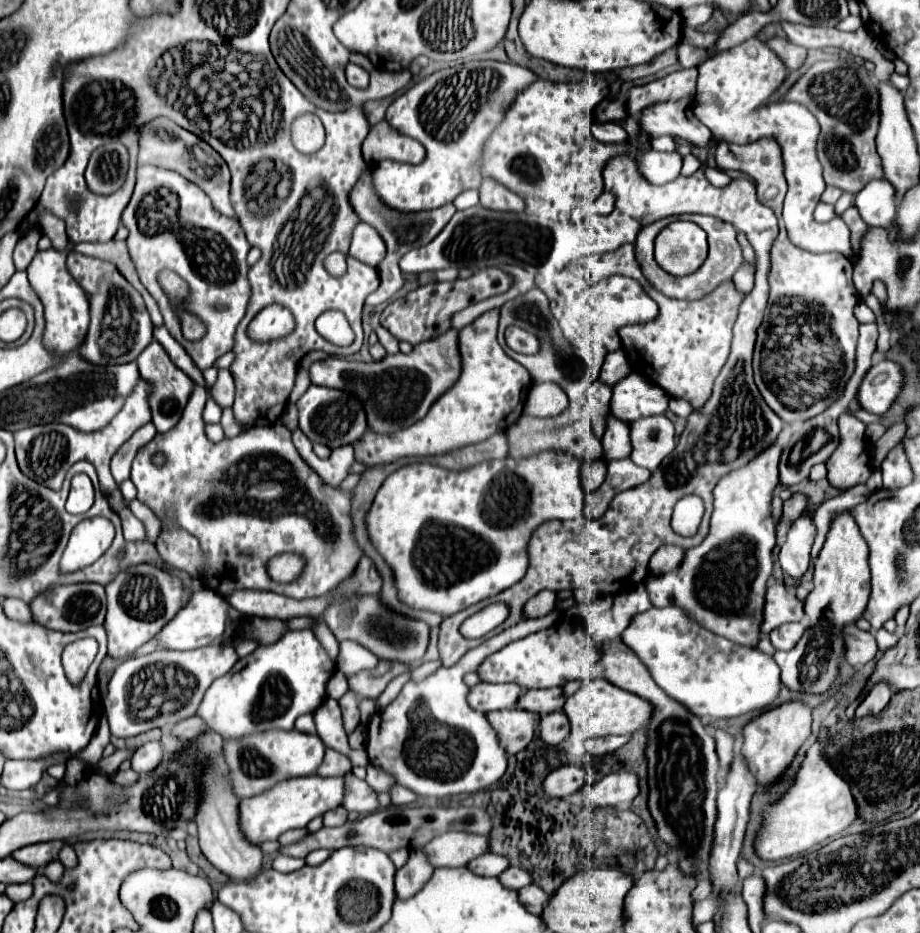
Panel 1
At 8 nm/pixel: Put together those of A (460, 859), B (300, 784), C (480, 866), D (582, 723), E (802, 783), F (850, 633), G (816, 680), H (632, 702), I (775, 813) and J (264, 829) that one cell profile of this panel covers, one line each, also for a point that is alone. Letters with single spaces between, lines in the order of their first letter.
A
B J
C
D H
E I
F
G

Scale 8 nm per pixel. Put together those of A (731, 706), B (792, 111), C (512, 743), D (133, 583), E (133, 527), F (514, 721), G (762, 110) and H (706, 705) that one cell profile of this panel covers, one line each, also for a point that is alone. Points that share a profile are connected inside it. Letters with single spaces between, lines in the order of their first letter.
A H
B G
C F
D
E

